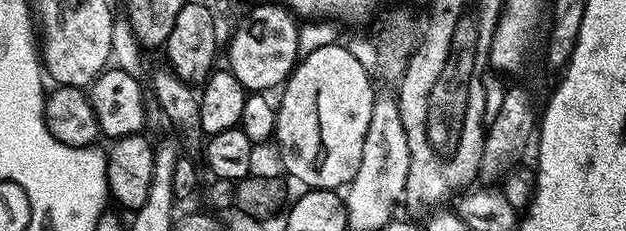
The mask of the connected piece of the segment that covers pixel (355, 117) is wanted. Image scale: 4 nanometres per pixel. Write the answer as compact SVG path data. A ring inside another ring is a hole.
M335 42L321 49L311 49L292 69L292 75L283 85L276 110L274 141L281 150L284 172L292 175L298 183L305 184L305 189L340 190L351 184L354 174L358 174L358 166L362 162L362 142L366 142L370 114L378 95L377 89L372 89L368 75L369 69L354 58L352 51L343 43Z

